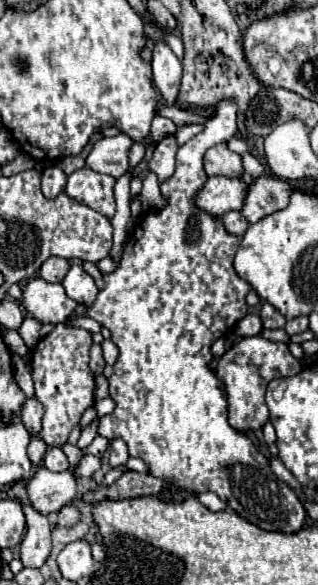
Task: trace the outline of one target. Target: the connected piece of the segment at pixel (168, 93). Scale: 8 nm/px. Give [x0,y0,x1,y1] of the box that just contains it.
[152,42,182,106]

